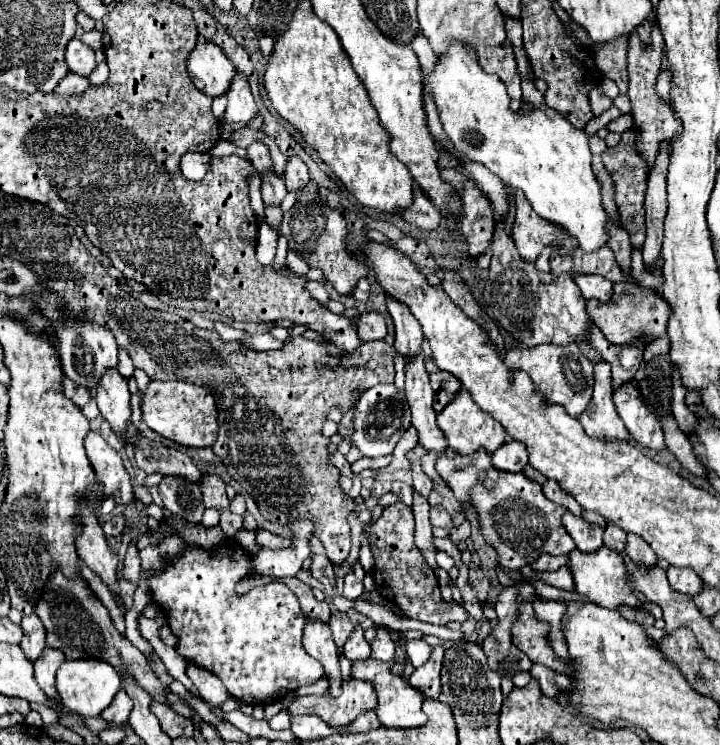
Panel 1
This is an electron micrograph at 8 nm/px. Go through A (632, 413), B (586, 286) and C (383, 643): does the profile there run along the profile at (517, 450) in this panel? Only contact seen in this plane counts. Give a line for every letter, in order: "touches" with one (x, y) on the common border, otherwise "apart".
A: apart
B: apart
C: apart

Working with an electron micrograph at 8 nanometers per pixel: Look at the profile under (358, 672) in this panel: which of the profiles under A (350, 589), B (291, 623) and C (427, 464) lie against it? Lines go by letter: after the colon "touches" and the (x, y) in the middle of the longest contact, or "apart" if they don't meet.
A: apart
B: apart
C: apart

